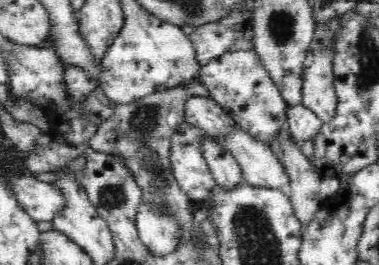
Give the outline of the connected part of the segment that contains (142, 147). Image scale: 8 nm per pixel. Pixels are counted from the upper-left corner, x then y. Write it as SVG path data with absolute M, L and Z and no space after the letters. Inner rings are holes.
M201 80L156 92L129 104L117 104L114 113L97 127L96 135L89 141L93 150L116 156L124 166L130 168L134 180L141 187L144 204L152 204L156 212L170 214L179 223L180 244L190 241L196 235L192 217L194 203L173 175L170 162L171 138L176 128L185 121L185 105L192 96L210 96Z

